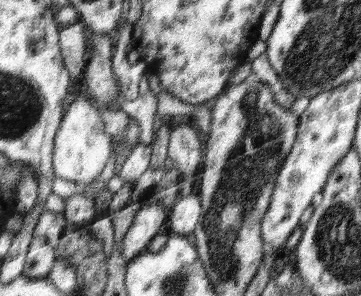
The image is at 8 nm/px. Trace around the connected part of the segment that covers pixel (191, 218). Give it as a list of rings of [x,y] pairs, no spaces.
[[[197,193],[181,197],[168,214],[166,228],[174,234],[188,235],[196,229],[201,214],[201,199]]]

